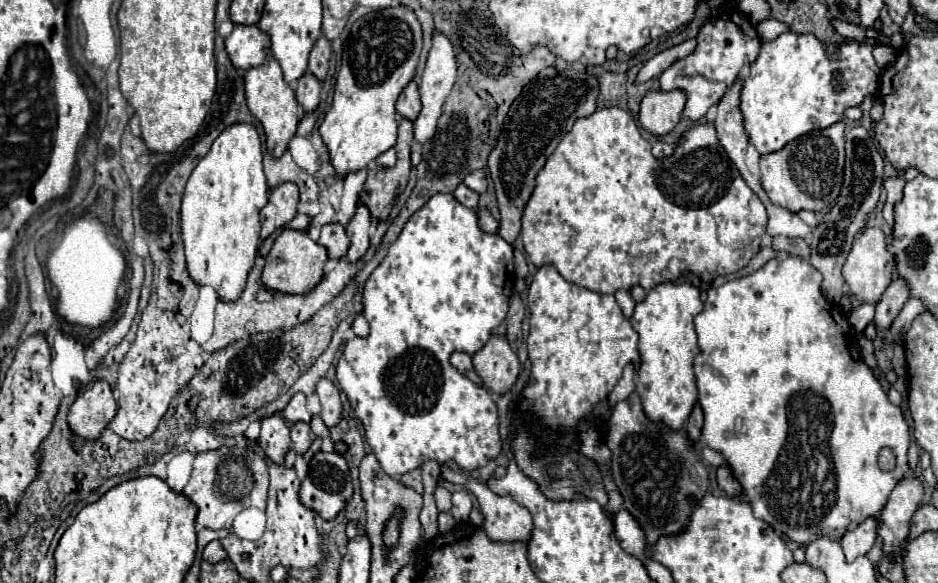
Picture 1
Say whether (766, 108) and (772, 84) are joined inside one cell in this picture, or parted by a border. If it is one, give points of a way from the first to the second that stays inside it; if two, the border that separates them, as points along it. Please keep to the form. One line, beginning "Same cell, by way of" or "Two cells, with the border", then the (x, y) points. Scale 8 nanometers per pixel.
Same cell, by way of (767, 108)

